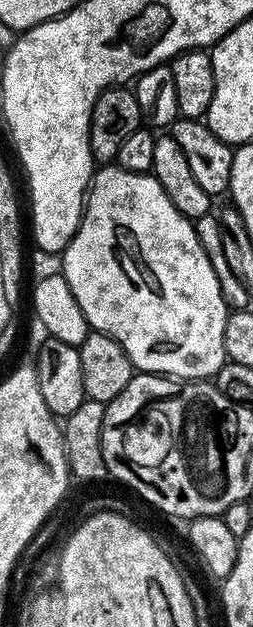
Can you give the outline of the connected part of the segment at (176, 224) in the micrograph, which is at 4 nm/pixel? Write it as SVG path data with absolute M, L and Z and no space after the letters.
M118 166L100 167L91 177L89 191L83 205L83 221L79 224L77 234L61 254L61 260L63 260L61 274L69 282L69 290L73 290L73 298L77 298L77 306L81 306L88 325L94 331L104 332L105 335L115 339L140 373L169 376L184 382L189 380L207 382L221 371L224 364L228 363L225 354L225 322L229 315L229 306L221 294L217 274L213 274L213 266L197 238L194 223L183 216L181 210L177 210L177 206L173 206L173 202L169 202L169 194L165 194L161 182L157 182L155 175L145 172L130 172Z

